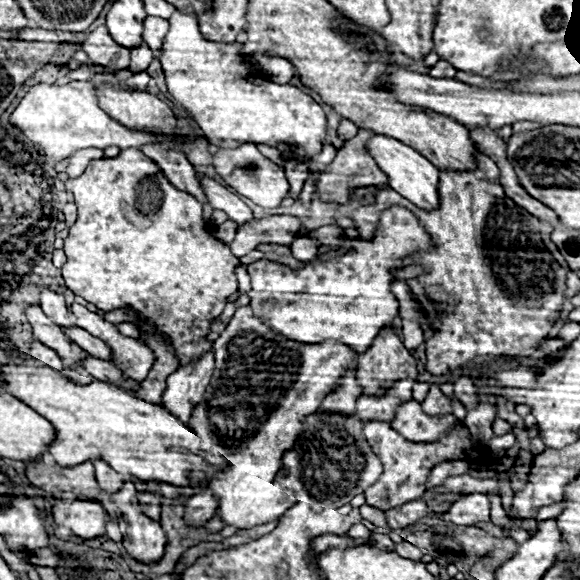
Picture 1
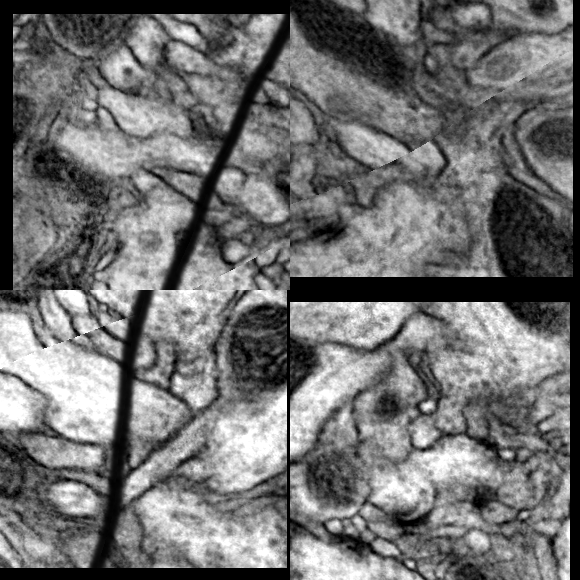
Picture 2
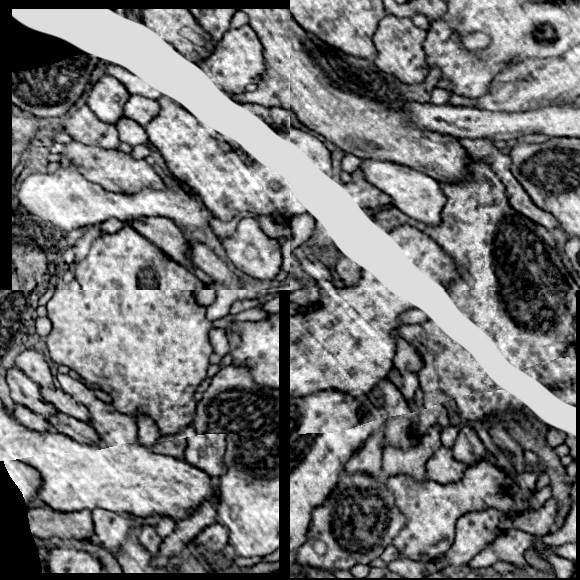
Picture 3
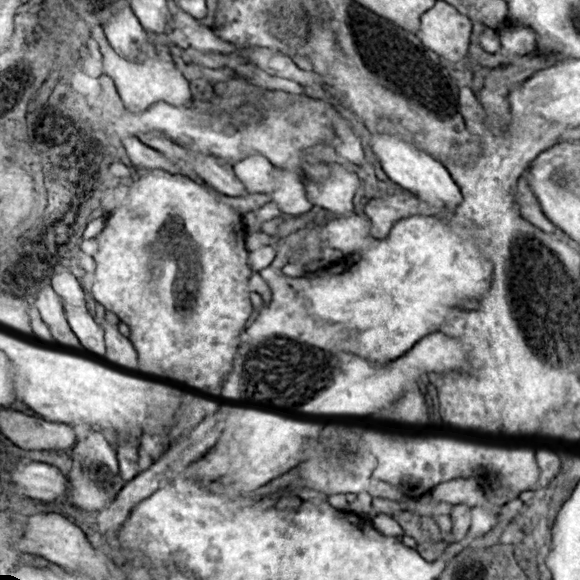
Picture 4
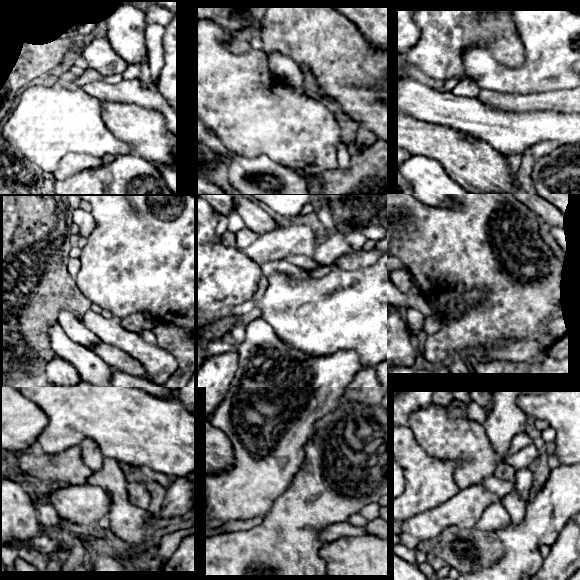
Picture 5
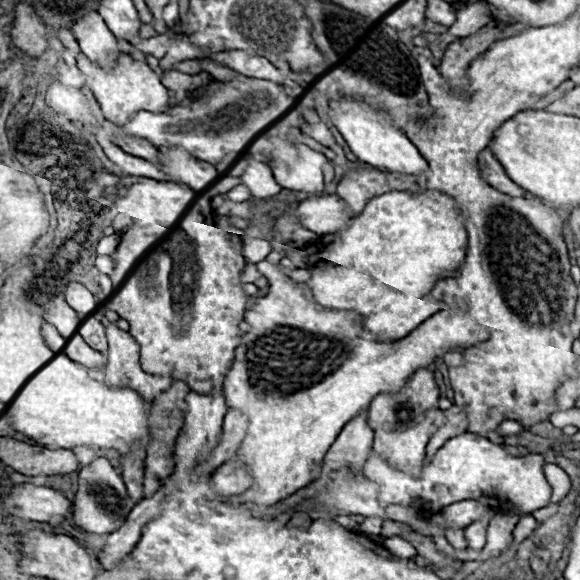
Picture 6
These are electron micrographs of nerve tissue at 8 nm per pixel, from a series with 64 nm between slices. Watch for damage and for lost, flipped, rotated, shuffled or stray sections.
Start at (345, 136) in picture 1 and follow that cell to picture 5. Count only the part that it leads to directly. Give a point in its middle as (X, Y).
(365, 138)

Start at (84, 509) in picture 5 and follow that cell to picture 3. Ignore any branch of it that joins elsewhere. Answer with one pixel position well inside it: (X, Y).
(67, 565)

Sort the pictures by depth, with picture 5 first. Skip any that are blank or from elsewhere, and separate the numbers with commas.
5, 1, 3, 2, 4, 6

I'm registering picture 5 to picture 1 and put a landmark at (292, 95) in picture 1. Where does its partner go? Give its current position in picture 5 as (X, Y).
(310, 108)

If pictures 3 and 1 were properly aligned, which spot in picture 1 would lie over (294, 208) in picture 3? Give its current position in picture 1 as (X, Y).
(312, 147)

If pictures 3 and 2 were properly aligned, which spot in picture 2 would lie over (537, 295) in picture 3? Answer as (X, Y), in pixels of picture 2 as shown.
(539, 263)

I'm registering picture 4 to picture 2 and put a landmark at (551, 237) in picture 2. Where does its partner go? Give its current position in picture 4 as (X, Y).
(562, 285)

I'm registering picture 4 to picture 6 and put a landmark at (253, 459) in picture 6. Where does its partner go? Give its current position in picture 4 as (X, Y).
(248, 438)

